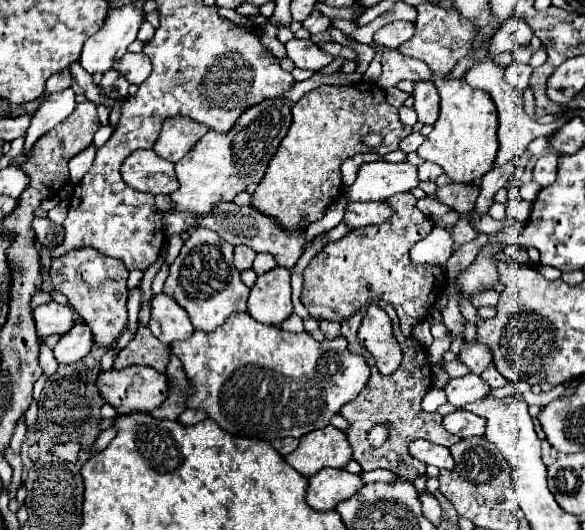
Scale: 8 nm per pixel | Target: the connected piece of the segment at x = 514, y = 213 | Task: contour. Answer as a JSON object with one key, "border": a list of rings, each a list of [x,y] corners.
{"border":[[[519,199],[519,201],[509,201],[507,203],[507,219],[513,219],[517,223],[527,223],[529,219],[529,209],[531,209],[531,203]]]}

